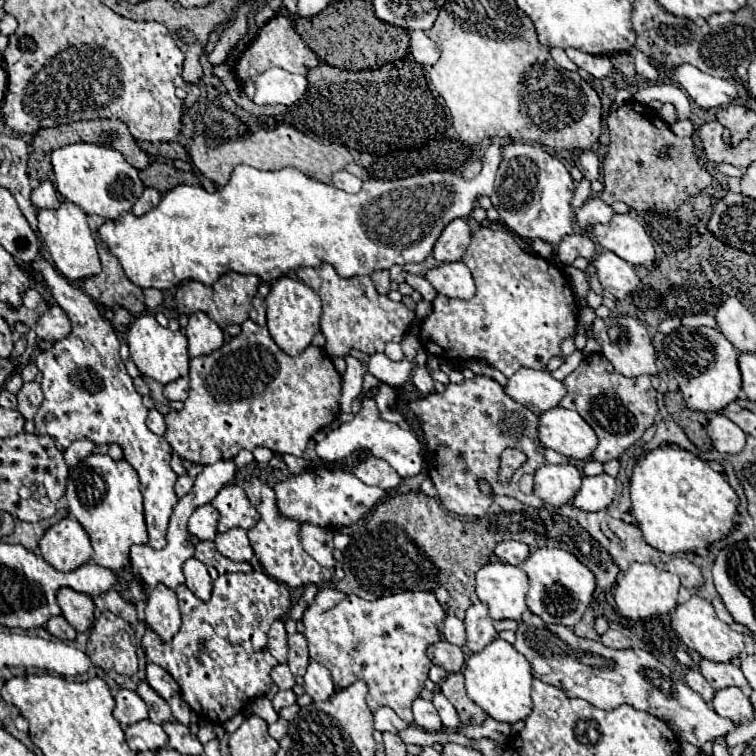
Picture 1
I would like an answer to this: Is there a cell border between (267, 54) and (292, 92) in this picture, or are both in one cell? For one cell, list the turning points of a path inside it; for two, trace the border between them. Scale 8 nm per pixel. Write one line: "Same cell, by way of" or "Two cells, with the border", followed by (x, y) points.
Two cells, with the border (251, 80), (253, 75), (261, 74), (263, 71), (275, 67), (285, 69), (285, 71), (289, 71), (289, 73), (306, 76)

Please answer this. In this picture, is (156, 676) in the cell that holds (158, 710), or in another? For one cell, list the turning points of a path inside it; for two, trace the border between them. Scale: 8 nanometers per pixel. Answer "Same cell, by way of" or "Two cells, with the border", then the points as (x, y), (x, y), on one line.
Two cells, with the border (146, 679), (149, 682), (149, 685), (155, 690), (155, 693), (157, 693), (157, 695), (160, 695), (165, 701), (168, 702)

